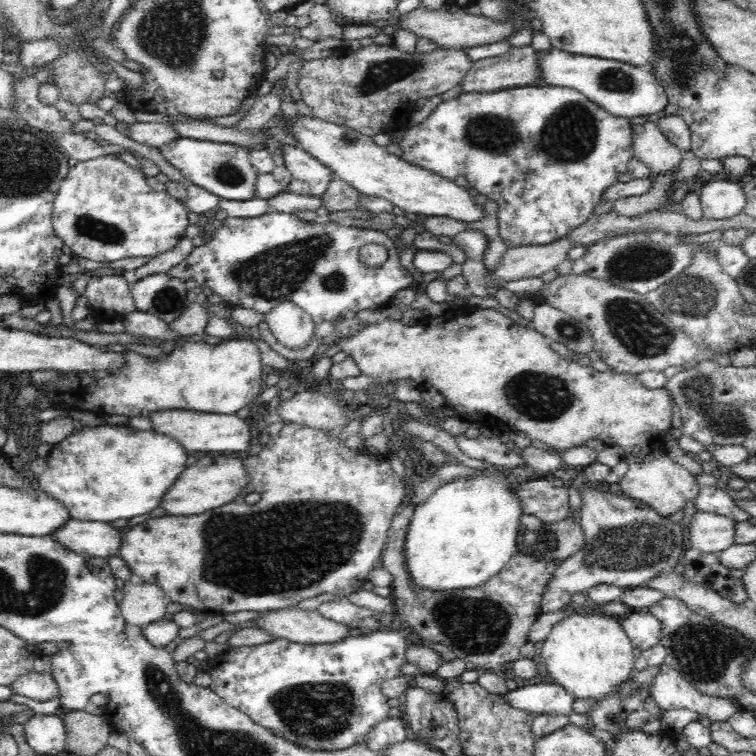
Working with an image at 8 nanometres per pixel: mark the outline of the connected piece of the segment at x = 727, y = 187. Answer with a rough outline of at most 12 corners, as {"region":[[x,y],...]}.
{"region":[[737,179],[701,188],[704,218],[743,212],[746,193]]}

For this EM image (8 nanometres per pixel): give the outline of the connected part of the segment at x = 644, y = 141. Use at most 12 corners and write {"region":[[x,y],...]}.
{"region":[[656,118],[632,128],[634,156],[654,175],[673,175],[682,151]]}

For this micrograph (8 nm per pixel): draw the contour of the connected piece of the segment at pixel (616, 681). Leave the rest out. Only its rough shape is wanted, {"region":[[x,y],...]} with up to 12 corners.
{"region":[[570,614],[538,658],[576,700],[600,702],[634,672],[612,615]]}

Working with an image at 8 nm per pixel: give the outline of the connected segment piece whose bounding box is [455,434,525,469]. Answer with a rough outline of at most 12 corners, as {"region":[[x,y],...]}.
{"region":[[497,437],[455,438],[464,455],[508,469],[525,466]]}

